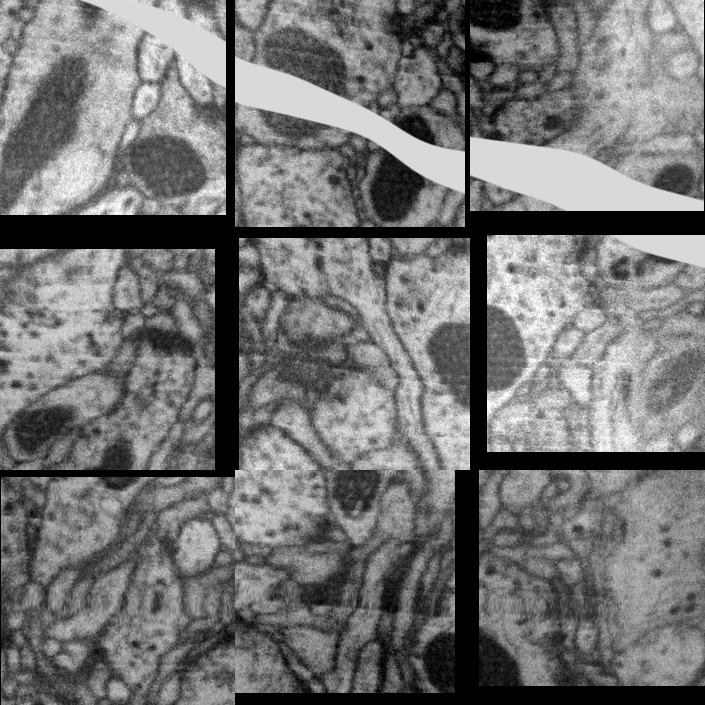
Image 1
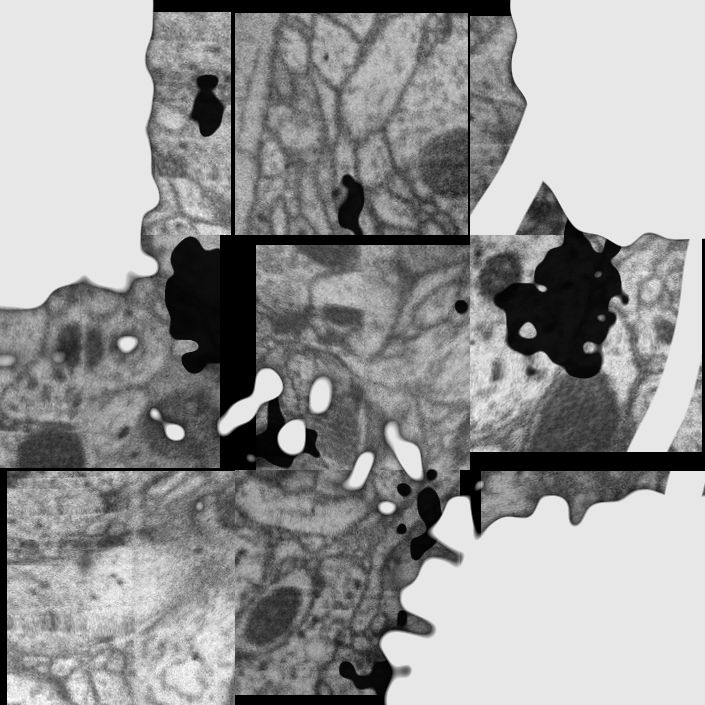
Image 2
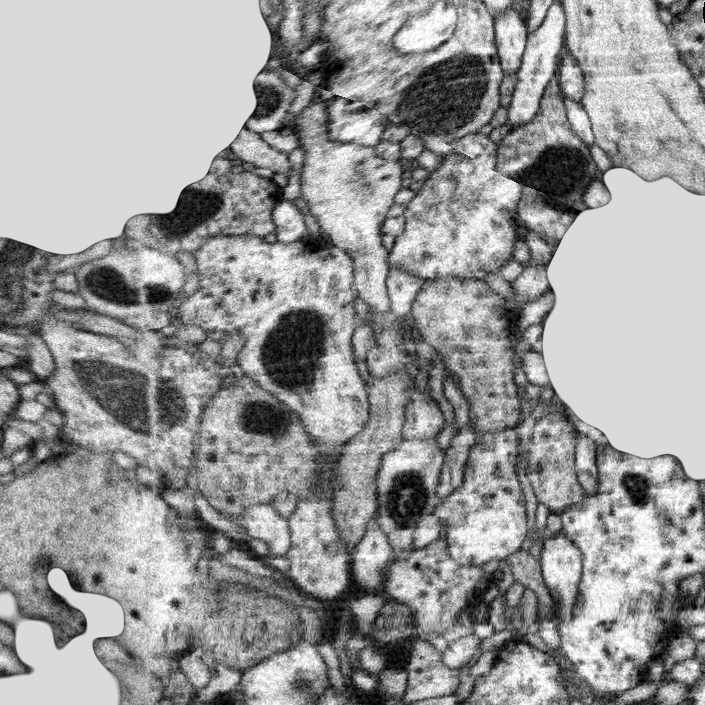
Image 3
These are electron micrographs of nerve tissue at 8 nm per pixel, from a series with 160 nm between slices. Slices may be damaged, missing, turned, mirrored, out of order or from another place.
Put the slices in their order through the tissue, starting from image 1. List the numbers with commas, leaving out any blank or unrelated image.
1, 3, 2

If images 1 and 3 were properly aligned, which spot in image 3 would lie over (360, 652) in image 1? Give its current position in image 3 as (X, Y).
(392, 674)

